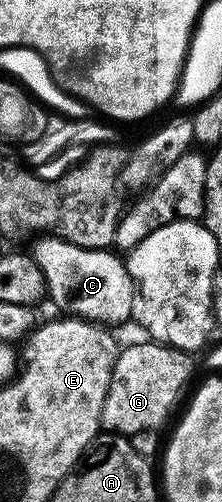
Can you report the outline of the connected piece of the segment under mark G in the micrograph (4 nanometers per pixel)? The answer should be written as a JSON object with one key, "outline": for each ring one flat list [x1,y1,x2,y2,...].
{"outline":[[143,339,137,345,128,345,119,350,114,363,114,371,110,379,110,387,106,391,106,399,102,407,100,424,105,430,114,433,131,435,147,429,159,430,160,424,172,413,184,384,192,377,192,360,189,354,180,349,172,349,168,345,158,345,151,339]]}

